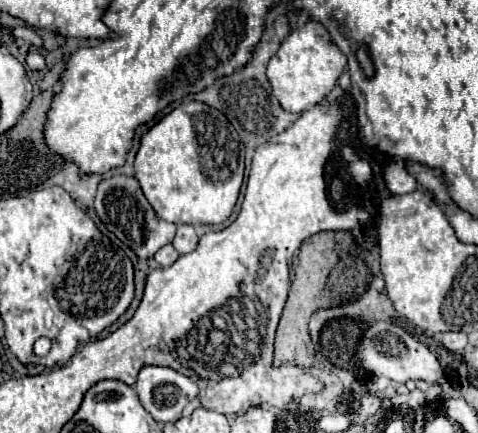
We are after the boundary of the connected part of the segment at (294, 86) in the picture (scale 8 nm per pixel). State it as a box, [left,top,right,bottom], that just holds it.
[267,21,347,113]

